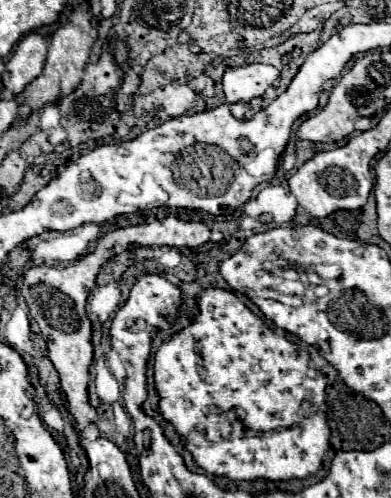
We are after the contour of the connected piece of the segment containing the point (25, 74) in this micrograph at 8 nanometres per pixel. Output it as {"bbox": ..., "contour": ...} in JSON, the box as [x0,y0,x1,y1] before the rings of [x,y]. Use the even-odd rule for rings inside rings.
{"bbox":[2,33,48,95],"contour":[[[38,33],[26,35],[6,61],[6,69],[2,73],[4,87],[12,95],[18,95],[30,81],[34,81],[42,73],[46,53],[48,53],[48,41],[42,35]]]}

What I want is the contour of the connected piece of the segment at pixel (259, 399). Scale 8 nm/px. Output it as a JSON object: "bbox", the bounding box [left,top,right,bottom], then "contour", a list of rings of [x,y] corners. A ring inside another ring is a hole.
{"bbox":[154,289,330,481],"contour":[[[204,289],[198,307],[200,313],[190,327],[166,339],[156,353],[154,377],[164,419],[174,423],[194,461],[212,475],[224,475],[232,481],[258,477],[286,481],[316,473],[322,467],[324,451],[330,447],[330,429],[326,425],[326,379],[308,365],[310,355],[266,327],[232,291]],[[248,431],[252,431],[254,441],[246,441]],[[268,431],[274,431],[274,437],[260,437]]]}

